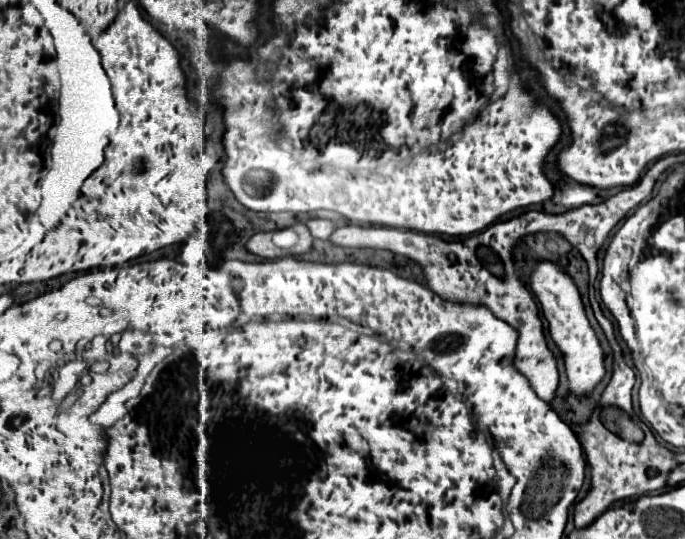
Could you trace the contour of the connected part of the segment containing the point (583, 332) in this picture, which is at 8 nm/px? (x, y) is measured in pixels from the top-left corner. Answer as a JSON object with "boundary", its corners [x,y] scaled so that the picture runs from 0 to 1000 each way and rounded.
{"boundary":[[[784,486],[781,501],[775,508],[775,538],[781,542],[784,557],[790,560],[790,579],[801,599],[806,631],[825,657],[825,679],[828,679],[834,727],[839,727],[839,731],[863,727],[883,698],[880,649],[854,586],[842,531],[836,527],[834,512],[819,501],[819,494],[813,494],[807,486]]]}

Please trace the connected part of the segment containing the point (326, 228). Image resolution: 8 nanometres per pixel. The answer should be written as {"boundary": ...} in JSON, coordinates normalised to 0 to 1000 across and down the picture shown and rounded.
{"boundary":[[[457,404],[448,412],[451,430],[457,434],[457,442],[469,442],[477,445],[483,438],[483,430],[489,427],[489,416],[483,408],[469,408],[469,404]]]}

